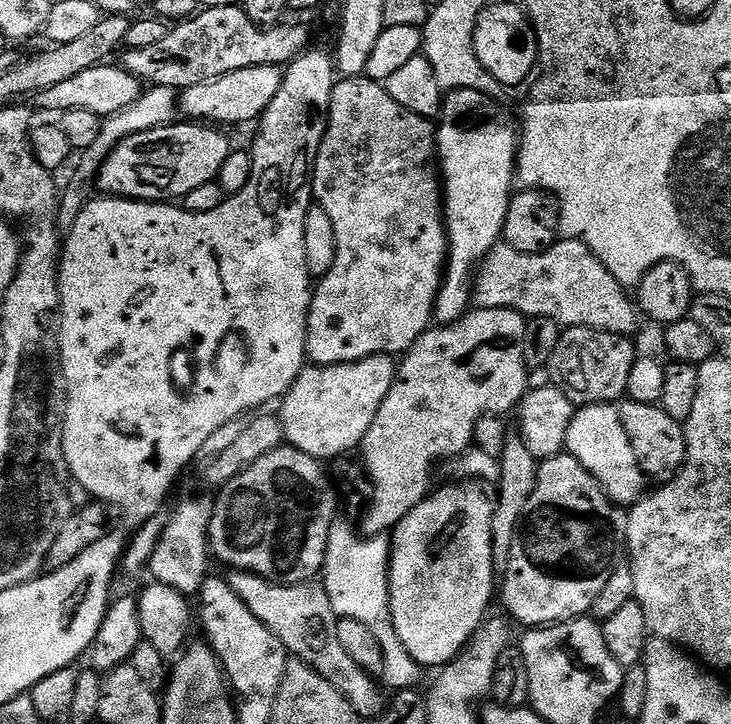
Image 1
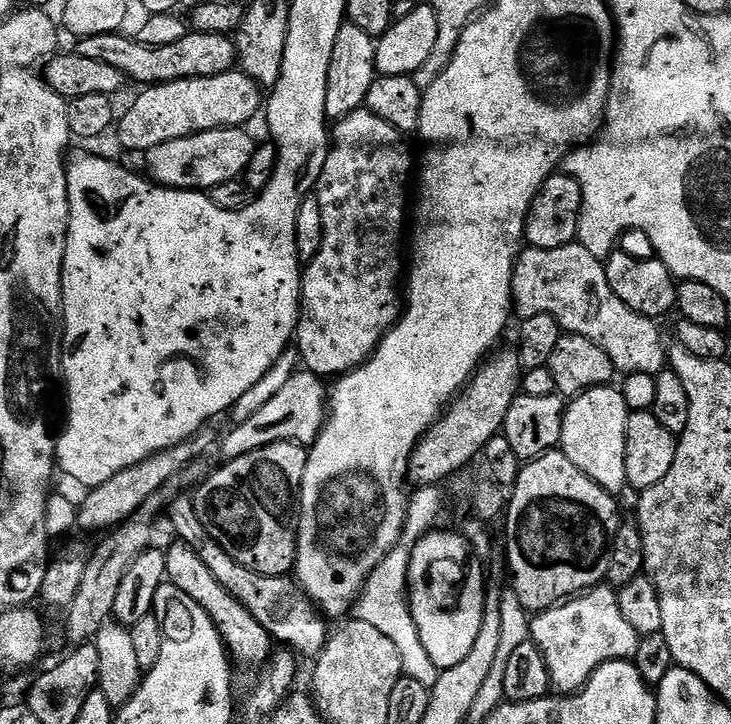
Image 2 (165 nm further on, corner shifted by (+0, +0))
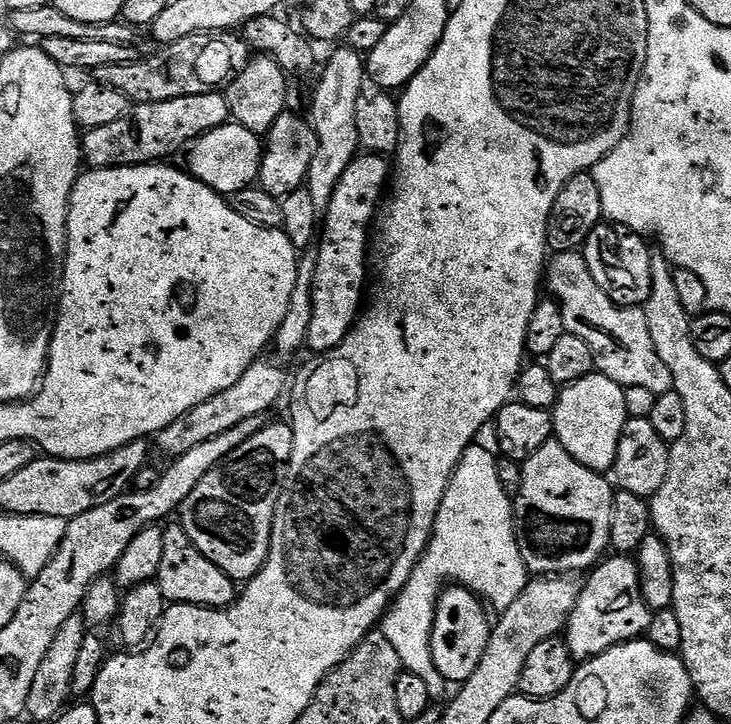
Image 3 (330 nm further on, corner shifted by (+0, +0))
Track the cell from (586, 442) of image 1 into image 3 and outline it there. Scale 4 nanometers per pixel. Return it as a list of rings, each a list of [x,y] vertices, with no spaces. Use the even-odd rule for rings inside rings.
[[[593,374],[567,385],[559,393],[554,409],[554,436],[574,459],[590,470],[611,473],[618,454],[618,438],[630,417],[624,389],[610,378]]]

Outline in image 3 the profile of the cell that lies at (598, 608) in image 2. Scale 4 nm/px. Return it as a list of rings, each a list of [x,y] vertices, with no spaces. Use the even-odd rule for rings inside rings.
[[[612,554],[601,559],[587,573],[586,579],[588,581],[583,581],[580,596],[576,599],[574,610],[568,616],[568,623],[562,633],[572,659],[577,662],[593,660],[615,644],[641,639],[648,631],[653,614],[640,593],[640,572],[631,555]]]

